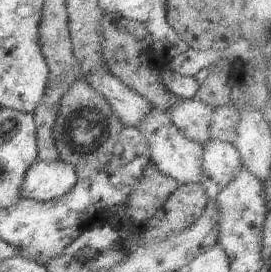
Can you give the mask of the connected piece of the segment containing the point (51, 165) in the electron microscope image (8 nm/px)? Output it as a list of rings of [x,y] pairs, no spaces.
[[[37,159],[27,170],[21,186],[21,199],[49,201],[65,196],[77,184],[77,172],[63,160]]]

